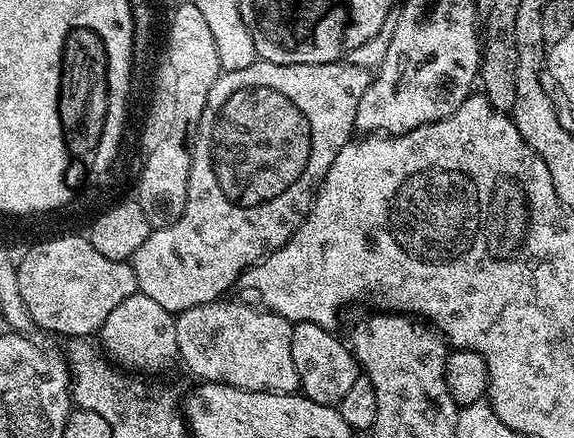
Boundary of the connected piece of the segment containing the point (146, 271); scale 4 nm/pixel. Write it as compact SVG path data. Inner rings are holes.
M393 20L386 21L384 27L368 43L360 43L352 51L348 51L340 59L332 63L323 65L277 65L268 63L264 60L257 60L252 67L244 67L244 71L232 71L231 73L219 73L216 83L212 83L212 91L208 91L208 103L204 103L204 111L200 115L200 123L192 137L192 148L190 151L190 174L188 175L188 195L186 196L186 206L180 215L169 225L153 228L144 239L144 243L137 251L134 252L132 264L138 292L143 293L157 303L160 303L164 310L172 314L180 314L188 311L192 307L207 305L213 301L219 300L222 293L229 287L233 281L237 282L241 278L244 270L252 265L257 265L263 257L269 253L274 253L300 227L300 223L308 215L310 205L314 202L314 195L318 184L328 175L328 167L340 155L340 147L344 147L352 140L352 134L355 132L354 124L356 123L356 107L360 107L360 99L364 91L374 82L374 76L380 71L384 63L384 55L388 55L388 43L392 43L392 31L394 30Z

